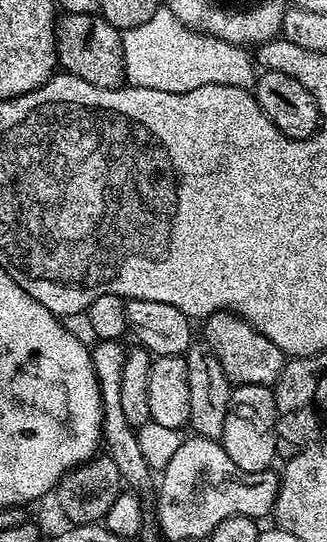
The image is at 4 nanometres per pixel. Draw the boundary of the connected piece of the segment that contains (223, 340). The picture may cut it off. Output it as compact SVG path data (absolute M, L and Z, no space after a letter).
M215 312L214 315L207 317L203 324L205 340L203 343L222 366L229 384L233 386L275 385L276 379L284 369L286 354L281 348L274 346L270 338L266 338L234 312Z

